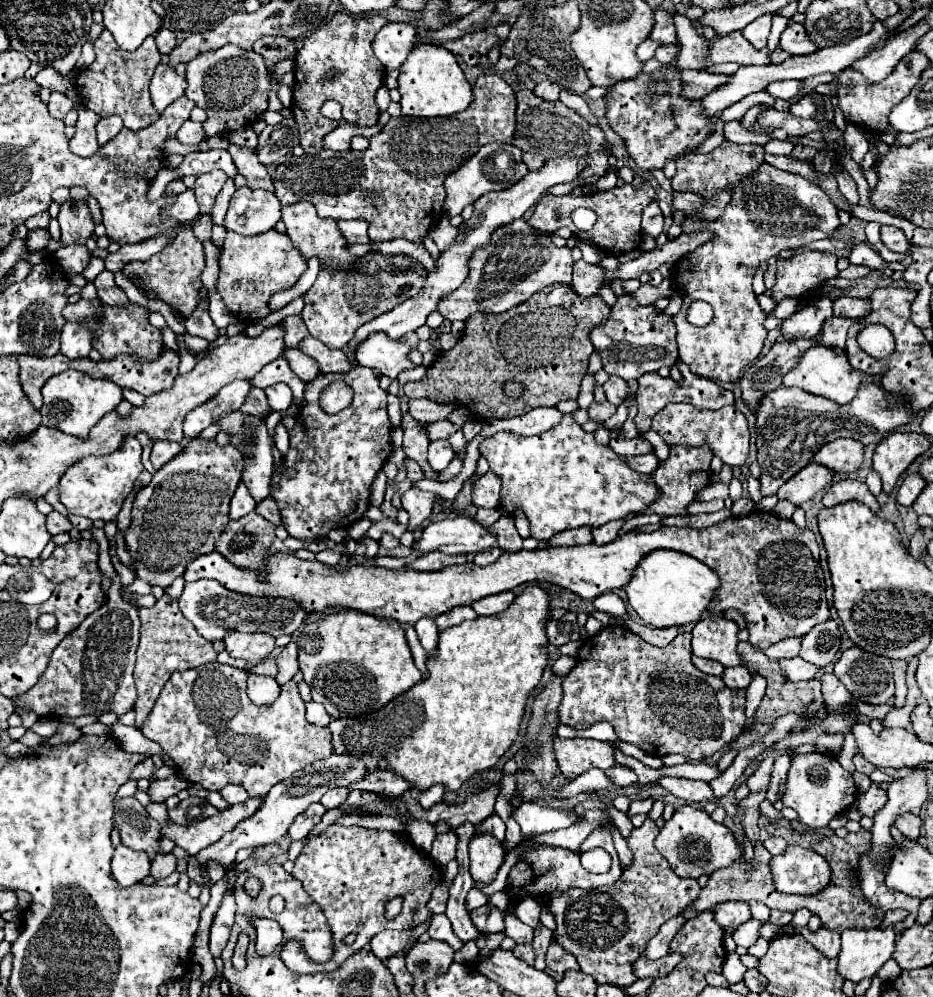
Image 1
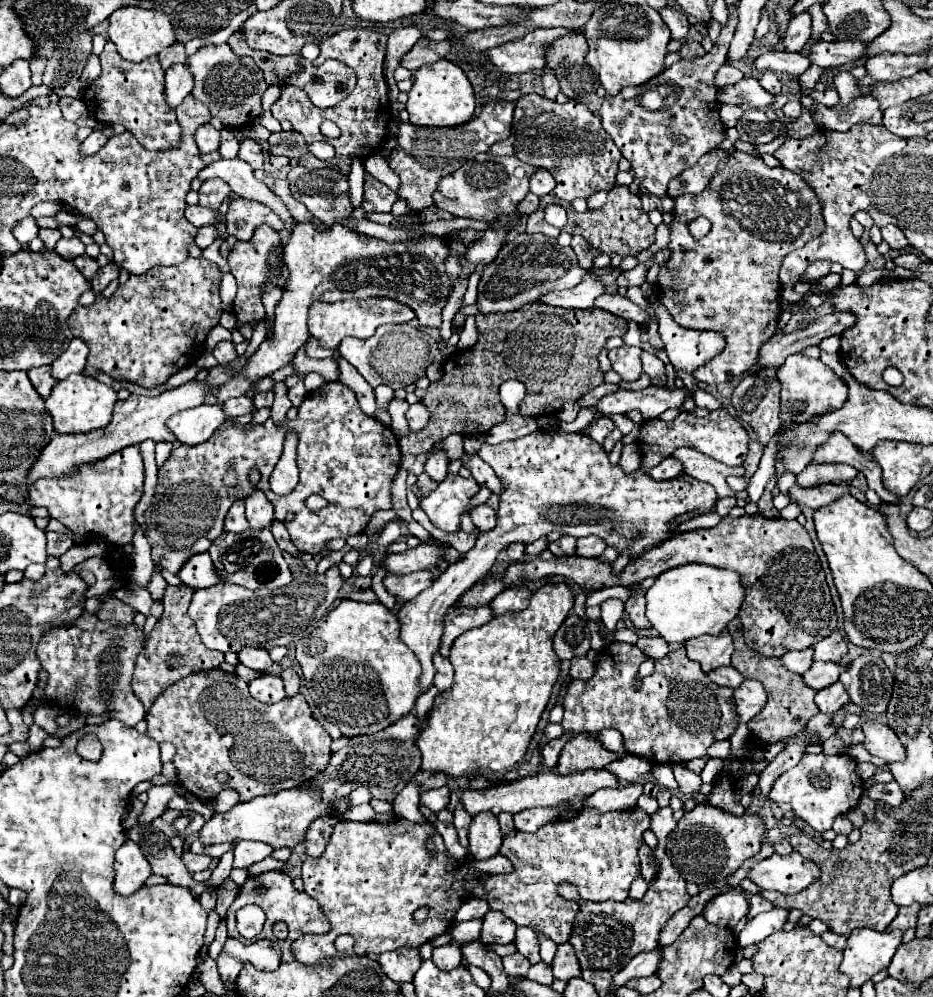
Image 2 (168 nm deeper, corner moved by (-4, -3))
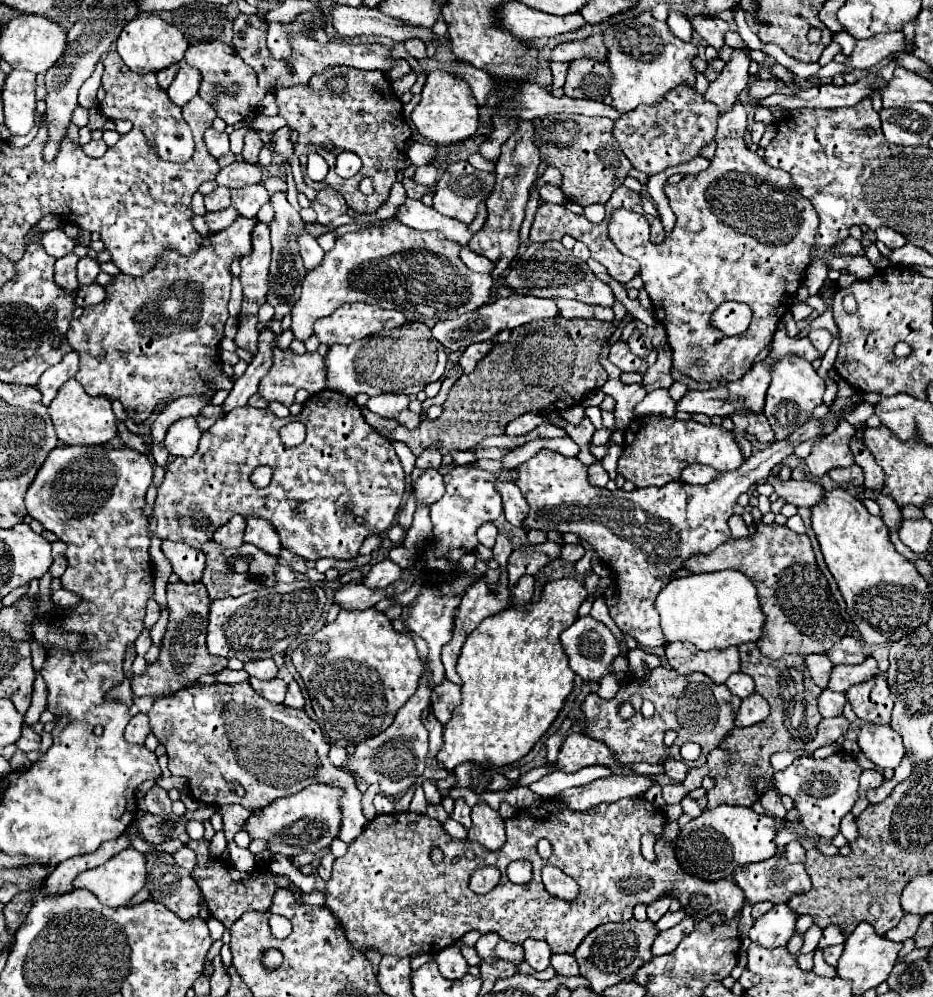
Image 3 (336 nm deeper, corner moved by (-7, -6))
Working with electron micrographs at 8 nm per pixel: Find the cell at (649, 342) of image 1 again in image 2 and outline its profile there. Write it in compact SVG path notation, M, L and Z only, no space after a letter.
M622 346L618 350L612 350L608 354L612 368L620 374L620 378L624 382L634 382L640 378L642 374L642 364L640 364L640 354L642 348L634 348L634 346Z

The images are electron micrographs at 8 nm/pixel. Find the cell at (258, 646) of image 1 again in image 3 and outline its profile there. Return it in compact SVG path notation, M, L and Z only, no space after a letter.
M259 659L259 661L251 661L251 663L245 663L245 671L251 675L251 677L257 677L257 679L275 679L277 677L277 665L273 659Z

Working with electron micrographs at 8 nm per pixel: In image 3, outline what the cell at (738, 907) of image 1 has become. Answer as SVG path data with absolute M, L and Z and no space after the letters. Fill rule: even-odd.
M629 797L619 799L615 803L601 803L599 807L591 807L587 811L571 811L559 803L559 799L545 799L543 803L535 807L517 809L515 817L505 819L507 829L507 841L499 851L485 851L479 843L463 839L455 841L451 839L443 825L437 819L431 819L427 815L419 813L389 813L389 815L377 815L373 821L367 823L363 835L355 843L349 845L347 853L333 863L333 875L327 881L327 909L341 921L347 939L351 945L359 951L379 951L381 955L399 955L399 957L415 957L419 953L435 955L443 947L449 947L457 943L467 931L479 931L485 933L497 933L509 943L521 945L527 937L533 939L545 939L553 953L575 953L575 949L581 945L581 941L599 925L603 923L619 923L633 919L635 905L651 905L653 901L669 895L681 903L681 909L691 915L695 923L709 917L711 913L721 913L723 919L733 919L735 913L743 907L745 895L739 891L737 883L731 879L719 879L719 881L707 881L701 877L695 877L691 873L685 873L675 857L675 849L671 841L661 839L663 827L667 819L665 813L649 803L643 797ZM653 833L657 835L655 843L655 855L657 859L645 861L641 855L641 835ZM547 839L553 847L553 853L549 859L541 859L537 853L537 841ZM465 847L471 847L477 857L473 861L465 859ZM441 849L443 861L433 863L431 851ZM527 859L533 865L533 879L527 885L515 885L507 879L507 865L511 861ZM483 865L495 865L501 871L501 881L495 889L491 889L485 895L477 895L469 889L469 877L471 871ZM543 865L555 865L565 875L573 877L579 885L579 895L573 901L559 899L545 891L541 881L541 867Z

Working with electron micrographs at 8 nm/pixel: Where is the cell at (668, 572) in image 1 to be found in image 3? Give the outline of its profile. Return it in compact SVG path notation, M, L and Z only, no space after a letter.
M741 571L701 573L673 579L655 603L661 615L661 629L669 643L689 641L695 647L727 649L731 645L755 643L763 637L765 615L759 607L755 585Z

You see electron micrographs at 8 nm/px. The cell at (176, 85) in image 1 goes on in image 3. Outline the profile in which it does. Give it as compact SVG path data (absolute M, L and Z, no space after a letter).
M183 61L171 87L167 89L167 95L171 101L175 101L179 107L183 107L197 95L199 85L201 85L201 73Z

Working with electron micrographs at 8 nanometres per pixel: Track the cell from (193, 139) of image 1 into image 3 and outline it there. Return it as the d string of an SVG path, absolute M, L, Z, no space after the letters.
M211 127L211 129L205 131L203 139L205 139L205 145L207 145L207 149L209 149L209 153L211 153L213 157L219 159L219 157L223 157L223 155L229 153L229 135L227 135L227 133L217 133L217 131Z

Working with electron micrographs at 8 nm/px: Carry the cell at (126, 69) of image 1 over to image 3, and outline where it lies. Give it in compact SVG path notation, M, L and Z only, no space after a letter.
M109 51L103 59L103 89L105 99L99 105L99 109L109 119L129 119L133 127L141 129L147 137L147 141L157 149L159 157L165 161L185 163L193 155L193 139L191 129L185 125L185 119L181 117L181 107L177 107L165 91L157 87L157 75L155 73L133 73L117 51Z

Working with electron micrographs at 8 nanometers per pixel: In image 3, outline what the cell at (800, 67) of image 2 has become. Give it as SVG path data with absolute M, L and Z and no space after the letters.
M831 61L828 65L822 67L819 70L819 73L817 73L817 77L819 79L825 78L825 77L833 77L835 75L842 75L845 72L850 72L851 69L846 67L843 64L836 63L835 61Z

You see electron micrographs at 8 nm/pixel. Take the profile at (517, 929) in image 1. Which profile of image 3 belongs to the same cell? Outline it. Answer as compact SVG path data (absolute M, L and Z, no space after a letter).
M527 939L523 943L525 949L525 961L535 969L535 971L543 971L549 967L549 957L551 957L551 949L545 941L537 941L537 939Z

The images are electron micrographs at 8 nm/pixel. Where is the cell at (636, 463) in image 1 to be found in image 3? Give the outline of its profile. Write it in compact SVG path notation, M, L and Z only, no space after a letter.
M691 465L691 467L683 469L681 481L683 483L705 485L705 483L711 483L713 479L717 479L717 477L719 477L719 471L713 469L713 467L707 467L707 465Z

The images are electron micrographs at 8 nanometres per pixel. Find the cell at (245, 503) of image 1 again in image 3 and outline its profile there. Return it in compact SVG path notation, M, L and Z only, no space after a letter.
M235 515L235 519L231 519L223 527L219 527L219 531L215 531L213 541L219 543L223 549L237 549L243 543L243 533L245 533L245 519Z

